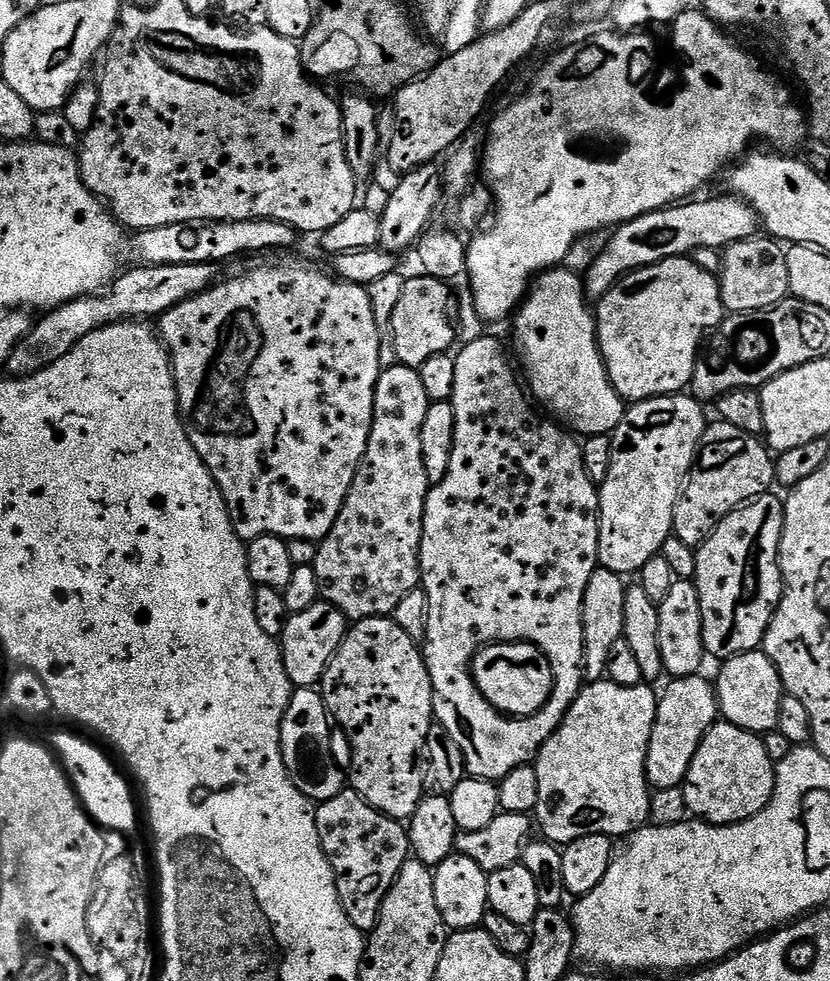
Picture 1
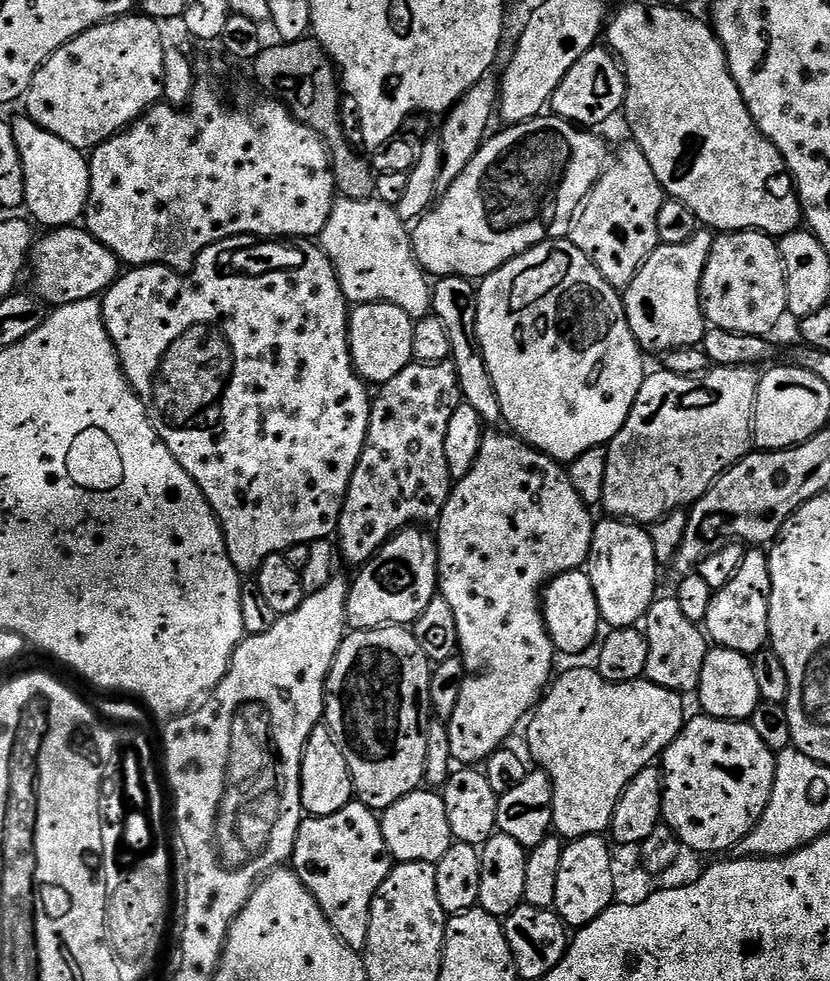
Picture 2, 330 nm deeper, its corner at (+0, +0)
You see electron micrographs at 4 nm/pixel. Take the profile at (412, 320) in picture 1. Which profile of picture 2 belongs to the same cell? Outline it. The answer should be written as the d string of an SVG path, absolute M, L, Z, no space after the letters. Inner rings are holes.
M383 303L357 304L348 317L348 341L356 373L369 385L390 382L414 357L414 321L406 310Z

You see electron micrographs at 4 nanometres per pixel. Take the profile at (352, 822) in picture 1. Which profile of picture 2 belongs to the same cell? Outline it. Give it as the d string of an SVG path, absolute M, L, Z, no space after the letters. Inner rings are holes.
M353 802L329 816L301 819L290 861L291 871L316 899L342 942L358 953L363 953L368 941L374 894L386 882L393 867L386 838L382 838L380 816L364 804Z

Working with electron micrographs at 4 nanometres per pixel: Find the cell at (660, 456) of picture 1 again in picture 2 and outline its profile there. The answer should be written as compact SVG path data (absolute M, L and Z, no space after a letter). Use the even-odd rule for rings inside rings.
M709 367L703 376L679 376L649 371L638 398L618 434L606 445L606 490L603 511L617 520L651 526L671 512L687 509L701 500L712 485L754 448L756 395L761 373L755 367Z

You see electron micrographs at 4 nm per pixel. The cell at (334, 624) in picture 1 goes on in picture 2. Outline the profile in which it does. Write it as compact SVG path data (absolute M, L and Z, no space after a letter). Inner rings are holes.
M409 526L396 533L380 551L359 569L356 581L351 581L346 602L348 628L387 628L411 626L430 606L438 594L440 563L431 531L420 526Z

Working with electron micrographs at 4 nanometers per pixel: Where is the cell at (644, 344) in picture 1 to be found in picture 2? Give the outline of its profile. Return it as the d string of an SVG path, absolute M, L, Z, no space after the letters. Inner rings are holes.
M697 230L688 241L681 244L663 244L650 253L648 259L638 269L636 277L623 289L624 313L630 322L630 330L645 353L663 354L675 348L695 348L703 345L706 331L704 306L700 303L700 283L704 277L704 267L712 249L714 236L711 231Z

